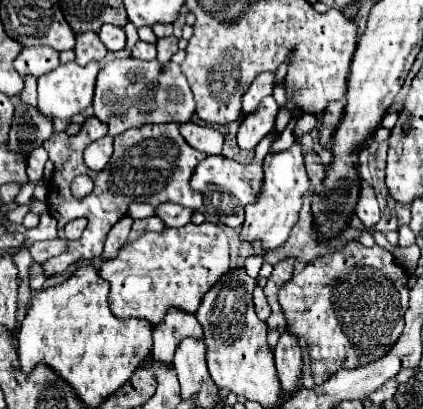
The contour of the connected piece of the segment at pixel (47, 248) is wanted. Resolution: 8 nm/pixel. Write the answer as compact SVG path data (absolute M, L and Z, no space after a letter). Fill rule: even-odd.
M52 239L52 241L38 241L30 247L30 255L34 257L34 261L42 263L54 255L60 255L66 251L66 241L62 239Z

